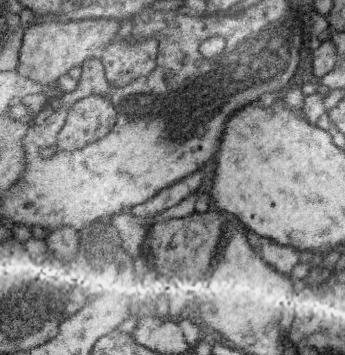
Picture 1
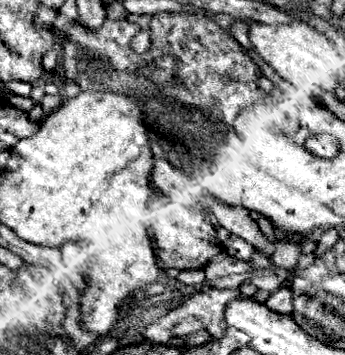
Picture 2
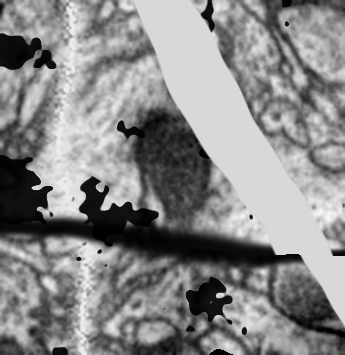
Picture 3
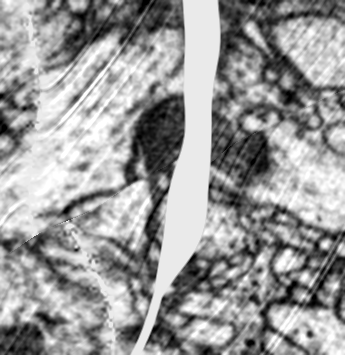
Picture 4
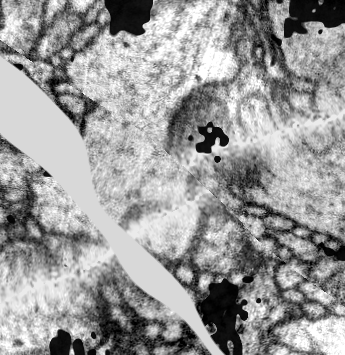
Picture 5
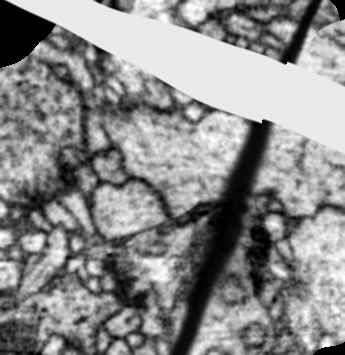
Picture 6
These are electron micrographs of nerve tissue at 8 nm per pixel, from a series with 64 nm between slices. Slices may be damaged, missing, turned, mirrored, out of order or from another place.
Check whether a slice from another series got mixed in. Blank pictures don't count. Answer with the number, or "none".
none

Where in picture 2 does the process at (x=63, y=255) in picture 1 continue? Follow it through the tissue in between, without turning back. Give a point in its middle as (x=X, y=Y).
(x=288, y=254)

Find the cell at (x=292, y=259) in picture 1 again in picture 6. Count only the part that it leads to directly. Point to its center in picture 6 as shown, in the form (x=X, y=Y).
(x=107, y=165)

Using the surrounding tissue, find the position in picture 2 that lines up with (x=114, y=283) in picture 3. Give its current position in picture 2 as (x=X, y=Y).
(x=153, y=297)

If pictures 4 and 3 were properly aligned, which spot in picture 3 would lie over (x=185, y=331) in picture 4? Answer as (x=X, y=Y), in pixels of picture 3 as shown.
(x=128, y=339)

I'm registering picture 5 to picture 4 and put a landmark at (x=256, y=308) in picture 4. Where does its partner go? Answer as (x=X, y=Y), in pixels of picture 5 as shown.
(x=255, y=326)

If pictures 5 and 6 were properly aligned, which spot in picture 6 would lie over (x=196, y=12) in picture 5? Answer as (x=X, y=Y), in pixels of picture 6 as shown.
(x=278, y=139)

